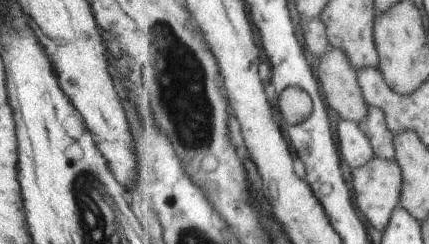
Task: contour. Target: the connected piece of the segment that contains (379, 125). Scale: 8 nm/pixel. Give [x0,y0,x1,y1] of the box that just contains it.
[360,106,396,160]

